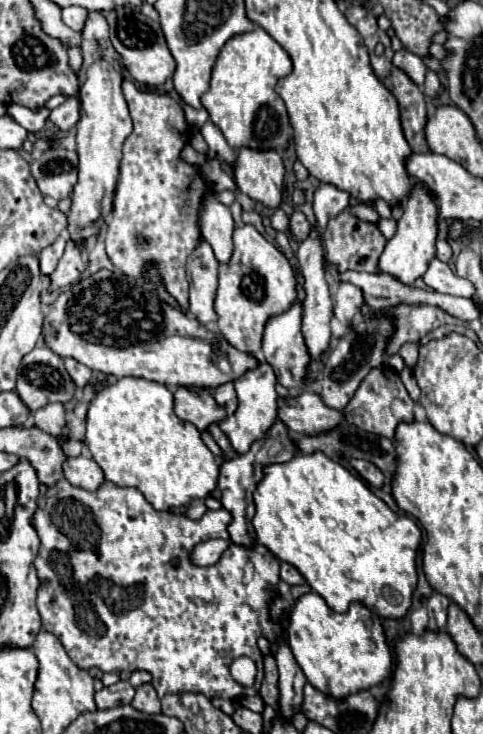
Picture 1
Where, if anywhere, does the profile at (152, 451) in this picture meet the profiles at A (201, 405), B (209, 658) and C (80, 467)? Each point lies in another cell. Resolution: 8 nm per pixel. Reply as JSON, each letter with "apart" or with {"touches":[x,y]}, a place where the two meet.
{"A":{"touches":[180,417]},"B":{"touches":[143,496]},"C":{"touches":[97,465]}}

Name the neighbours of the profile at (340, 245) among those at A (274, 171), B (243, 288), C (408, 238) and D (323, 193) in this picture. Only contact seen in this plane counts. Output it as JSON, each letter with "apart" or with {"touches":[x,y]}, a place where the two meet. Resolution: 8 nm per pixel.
{"A":"apart","B":"apart","C":{"touches":[379,256]},"D":{"touches":[334,217]}}

